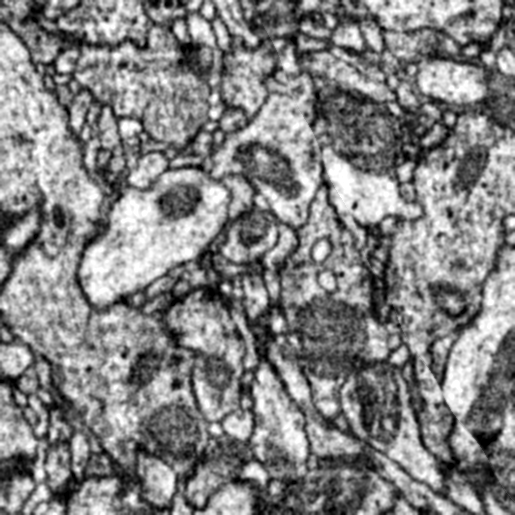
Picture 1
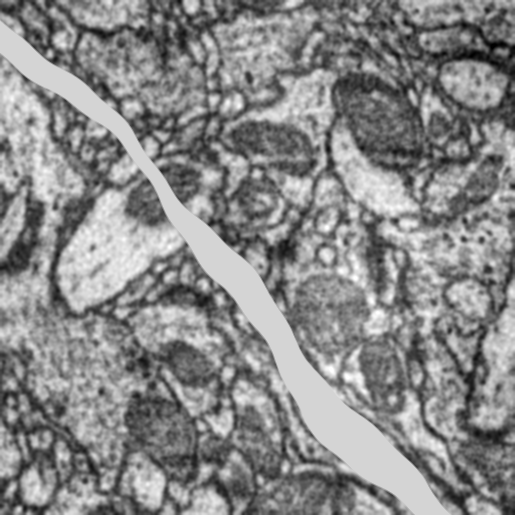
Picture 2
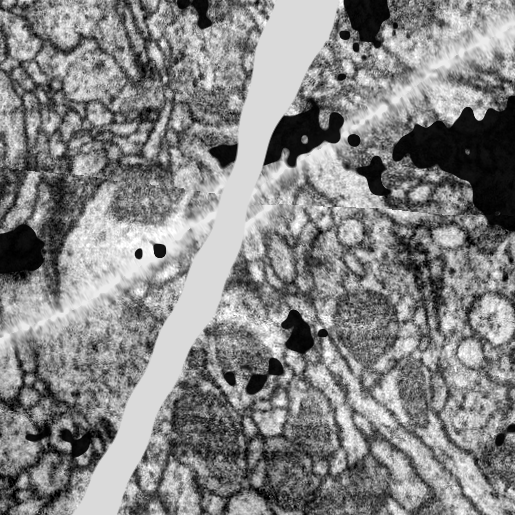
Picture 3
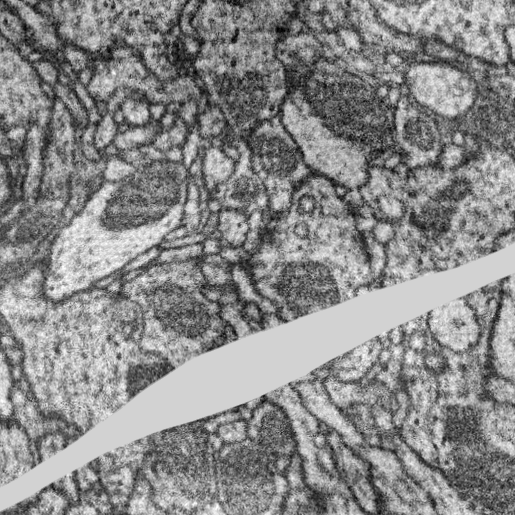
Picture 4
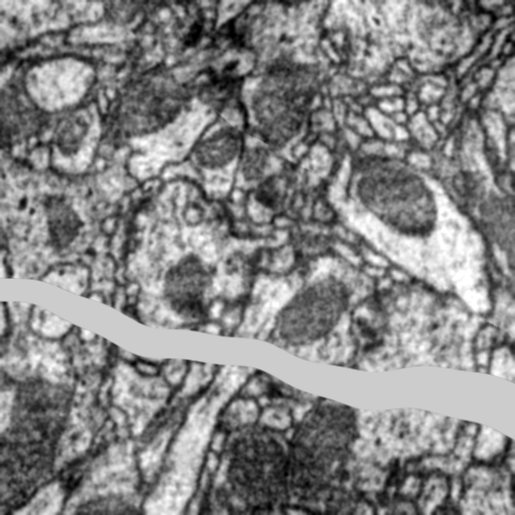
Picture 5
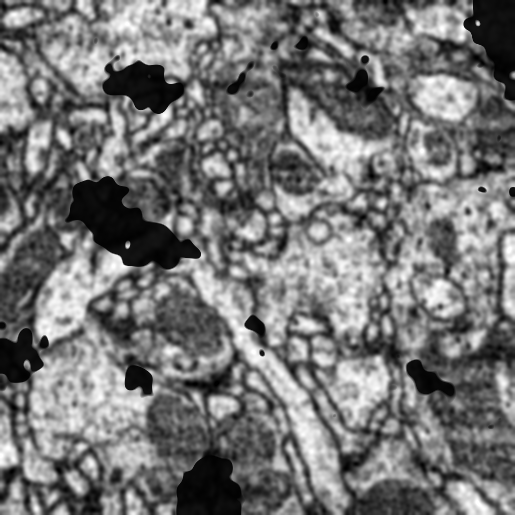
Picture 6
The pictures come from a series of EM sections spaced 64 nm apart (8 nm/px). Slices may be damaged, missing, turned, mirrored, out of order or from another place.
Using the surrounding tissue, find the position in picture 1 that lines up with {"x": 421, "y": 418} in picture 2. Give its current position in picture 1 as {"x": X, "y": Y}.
{"x": 417, "y": 443}

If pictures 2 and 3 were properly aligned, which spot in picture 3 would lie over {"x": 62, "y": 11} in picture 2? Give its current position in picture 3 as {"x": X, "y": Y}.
{"x": 23, "y": 19}

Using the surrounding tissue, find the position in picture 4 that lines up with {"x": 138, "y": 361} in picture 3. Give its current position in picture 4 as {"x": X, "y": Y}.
{"x": 116, "y": 343}

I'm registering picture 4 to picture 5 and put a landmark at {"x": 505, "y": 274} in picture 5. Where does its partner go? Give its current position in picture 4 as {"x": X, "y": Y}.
{"x": 21, "y": 274}

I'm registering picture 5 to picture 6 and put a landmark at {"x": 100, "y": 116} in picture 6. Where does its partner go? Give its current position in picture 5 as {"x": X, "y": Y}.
{"x": 429, "y": 96}

